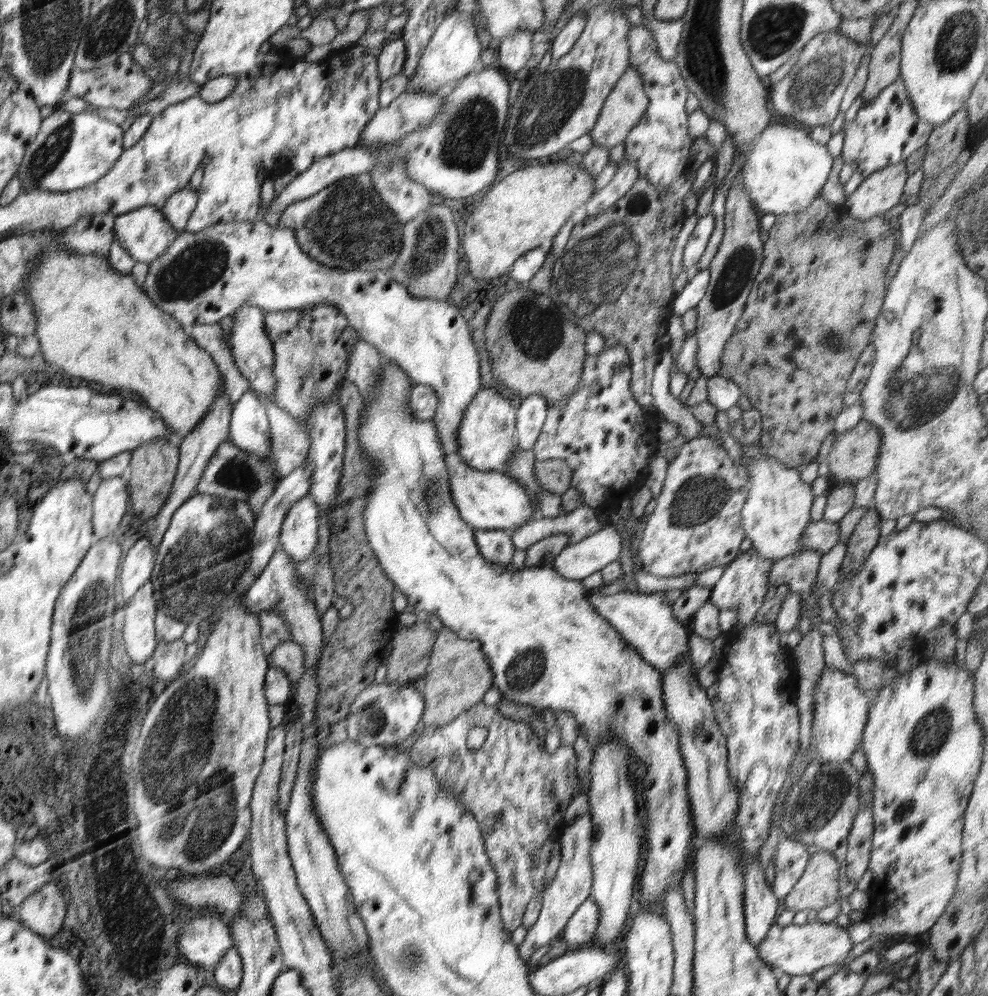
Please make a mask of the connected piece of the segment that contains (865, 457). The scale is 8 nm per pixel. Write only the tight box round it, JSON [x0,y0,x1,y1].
[826,420,881,484]

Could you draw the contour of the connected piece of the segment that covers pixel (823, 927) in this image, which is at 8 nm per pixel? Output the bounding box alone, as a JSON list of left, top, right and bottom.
[757,920,853,976]

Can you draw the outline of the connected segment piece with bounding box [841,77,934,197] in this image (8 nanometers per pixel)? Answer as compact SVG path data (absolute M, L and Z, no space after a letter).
M900 77L884 88L877 98L862 104L854 120L850 124L846 122L843 127L842 159L856 164L854 175L843 184L845 196L850 196L872 173L904 163L912 152L927 144L932 130L934 125L920 122Z

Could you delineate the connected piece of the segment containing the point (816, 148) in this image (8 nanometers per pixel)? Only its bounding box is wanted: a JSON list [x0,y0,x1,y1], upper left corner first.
[740,118,833,214]

